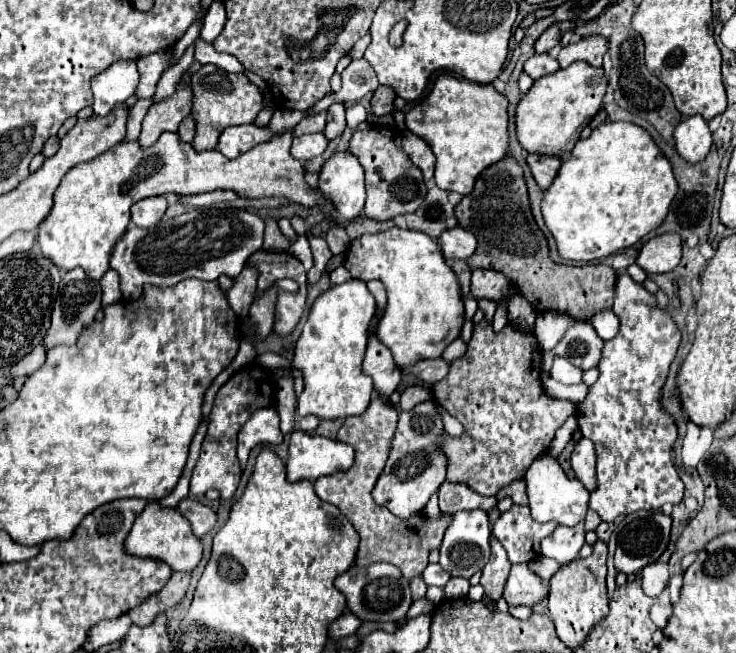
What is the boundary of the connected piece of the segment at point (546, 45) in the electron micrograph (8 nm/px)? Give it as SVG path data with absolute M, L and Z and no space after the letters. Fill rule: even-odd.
M551 26L551 28L547 28L541 36L539 36L539 40L535 42L535 52L549 52L553 46L557 46L559 44L559 40L561 40L561 32L559 32L559 28L557 26Z

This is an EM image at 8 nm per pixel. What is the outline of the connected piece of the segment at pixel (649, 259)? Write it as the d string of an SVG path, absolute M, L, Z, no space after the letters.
M661 234L643 244L635 264L647 274L663 274L675 270L681 260L681 238L679 234Z

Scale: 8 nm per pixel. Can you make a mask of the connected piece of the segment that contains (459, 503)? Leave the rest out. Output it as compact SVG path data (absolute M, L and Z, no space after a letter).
M445 482L439 488L439 508L441 508L441 512L447 512L447 514L455 514L459 510L471 510L471 508L491 510L493 498L473 494L473 490L469 490L469 486Z

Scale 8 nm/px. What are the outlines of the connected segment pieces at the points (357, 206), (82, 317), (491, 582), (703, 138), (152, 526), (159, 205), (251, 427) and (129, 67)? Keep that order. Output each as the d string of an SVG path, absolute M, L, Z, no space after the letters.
M335 152L321 168L319 190L327 196L345 220L355 220L363 212L365 186L363 170L349 152Z
M81 268L65 272L63 280L61 280L61 294L59 294L55 308L53 308L51 326L49 326L47 334L43 336L43 348L51 350L59 344L75 344L79 338L79 332L83 332L95 320L95 314L99 308L101 308L101 286L99 286L99 282L87 278Z
M491 534L491 558L483 568L481 574L481 586L485 588L485 596L491 600L499 600L503 596L503 586L507 582L511 562L507 560L507 554L499 540Z
M691 116L685 122L681 122L675 128L673 138L675 138L677 154L691 164L701 162L709 154L711 132L707 122L699 116Z
M151 502L145 506L145 510L135 518L133 528L129 530L123 544L127 554L161 560L173 572L191 572L199 564L203 552L199 538L191 532L189 522L175 508L165 508L159 502Z
M153 196L131 206L131 222L139 228L153 228L167 210L167 196Z
M259 408L255 410L255 414L251 414L251 418L243 424L243 428L239 430L237 436L237 456L241 466L247 464L249 452L261 444L261 442L269 442L269 444L281 444L283 442L283 434L279 430L279 414L275 408Z
M113 62L113 66L91 80L91 90L95 96L93 112L97 116L107 116L115 108L115 104L121 104L135 94L137 84L137 62Z

